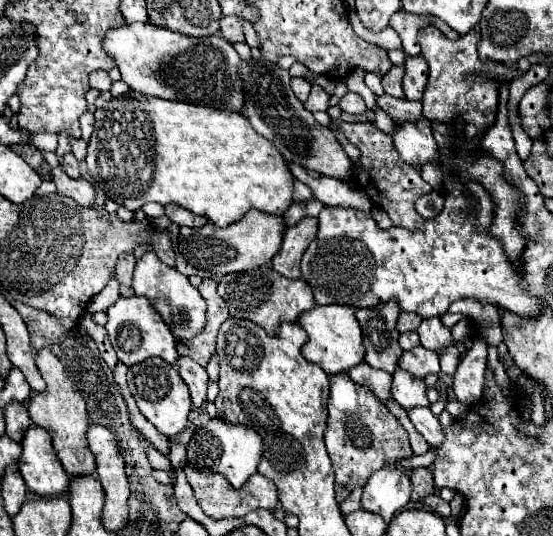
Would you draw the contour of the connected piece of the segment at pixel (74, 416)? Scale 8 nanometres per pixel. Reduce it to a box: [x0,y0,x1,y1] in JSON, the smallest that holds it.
[27,349,95,477]

